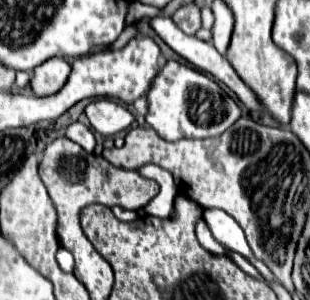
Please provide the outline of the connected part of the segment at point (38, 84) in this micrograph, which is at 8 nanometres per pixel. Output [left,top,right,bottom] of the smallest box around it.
[31,57,71,97]

